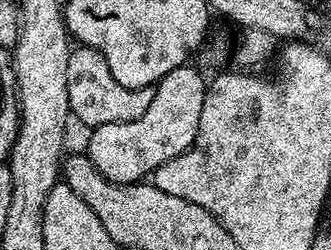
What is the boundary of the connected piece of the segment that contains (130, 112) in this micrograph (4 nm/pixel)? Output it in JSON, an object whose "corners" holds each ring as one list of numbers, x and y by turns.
{"corners":[[80,44,69,53,66,64,66,88,68,89,68,108,80,122,85,122,88,128,115,122,138,120,146,108,150,108,150,100,156,95,155,86,146,88,128,88,114,78,110,64,95,46]]}

